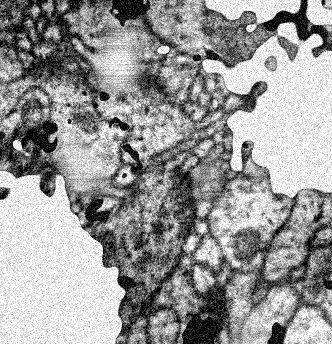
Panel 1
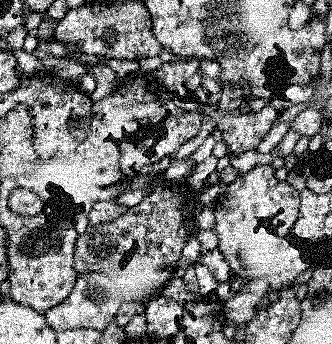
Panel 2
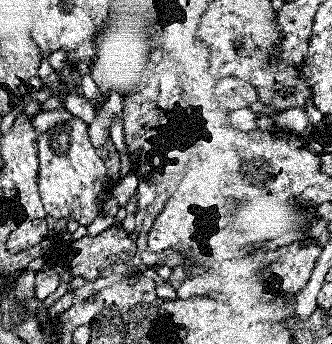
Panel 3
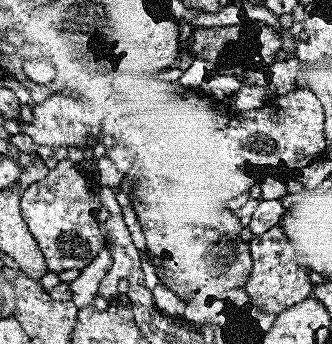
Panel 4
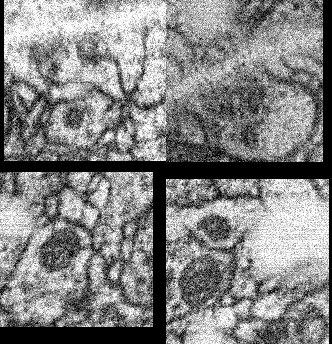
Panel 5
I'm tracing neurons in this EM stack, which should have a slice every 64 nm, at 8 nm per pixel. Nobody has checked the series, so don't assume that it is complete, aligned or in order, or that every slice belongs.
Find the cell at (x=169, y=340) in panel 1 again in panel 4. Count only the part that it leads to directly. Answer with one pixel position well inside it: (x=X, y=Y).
(x=166, y=302)

